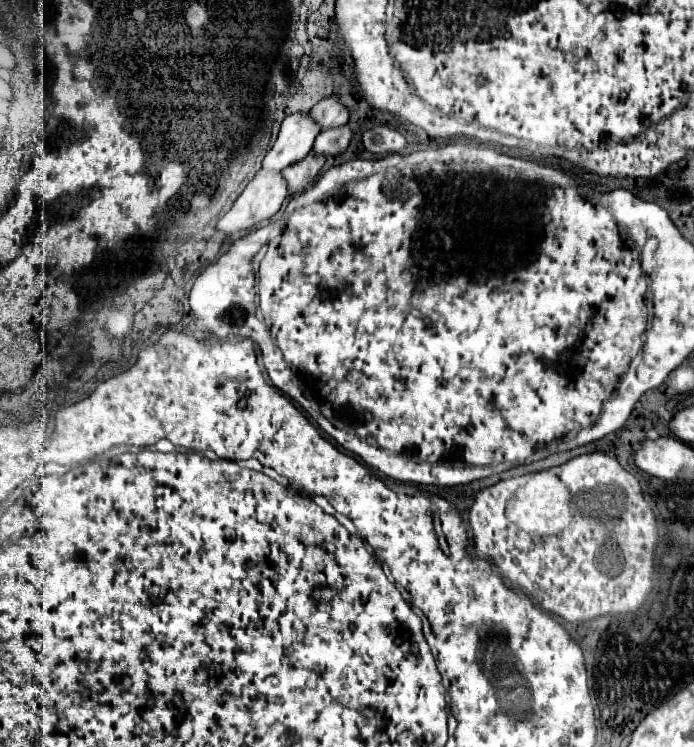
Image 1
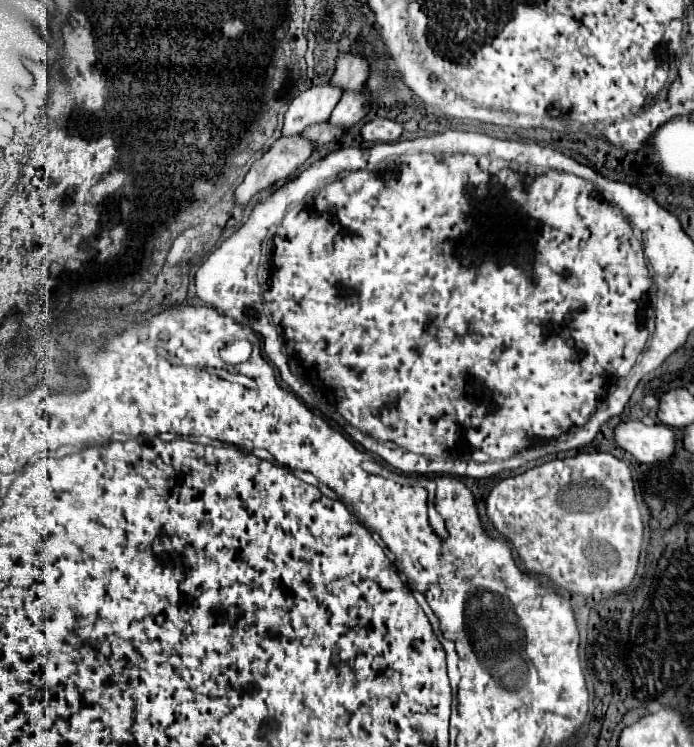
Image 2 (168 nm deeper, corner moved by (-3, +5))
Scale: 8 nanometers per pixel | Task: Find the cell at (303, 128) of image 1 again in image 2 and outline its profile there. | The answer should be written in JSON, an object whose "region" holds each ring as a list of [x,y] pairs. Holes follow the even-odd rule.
{"region":[[[330,83],[310,87],[302,91],[288,107],[284,115],[282,137],[300,135],[312,123],[324,123],[330,119],[332,109],[338,105],[342,91],[334,91]]]}

